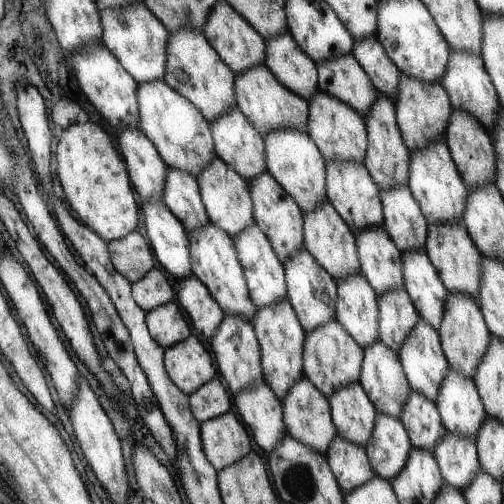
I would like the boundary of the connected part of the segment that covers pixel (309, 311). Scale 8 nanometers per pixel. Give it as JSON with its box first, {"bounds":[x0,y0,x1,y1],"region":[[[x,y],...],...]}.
{"bounds":[283,248,338,332],"region":[[[306,248],[283,263],[286,268],[287,299],[298,313],[306,332],[313,331],[321,324],[335,318],[338,304],[338,284],[331,274],[319,264]]]}

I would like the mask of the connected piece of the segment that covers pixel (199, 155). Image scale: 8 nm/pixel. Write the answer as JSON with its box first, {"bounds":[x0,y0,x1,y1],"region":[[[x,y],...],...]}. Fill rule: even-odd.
{"bounds":[139,80,216,177],"region":[[[164,80],[139,84],[140,128],[159,149],[167,166],[180,169],[197,177],[216,157],[215,137],[207,117],[196,105],[176,92]]]}

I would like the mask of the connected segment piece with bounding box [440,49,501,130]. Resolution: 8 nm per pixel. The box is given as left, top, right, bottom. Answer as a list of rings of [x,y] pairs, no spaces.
[[[451,49],[450,62],[447,64],[447,70],[440,83],[447,89],[454,109],[463,109],[469,112],[482,122],[487,130],[493,128],[499,115],[501,102],[495,83],[486,69],[482,56]]]

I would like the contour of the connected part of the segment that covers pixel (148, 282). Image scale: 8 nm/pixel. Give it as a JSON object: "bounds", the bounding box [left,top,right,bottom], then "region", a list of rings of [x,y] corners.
{"bounds":[131,268,174,313],"region":[[[151,268],[142,279],[137,280],[131,287],[136,304],[146,313],[174,298],[174,292],[172,292],[168,280],[156,268]]]}

